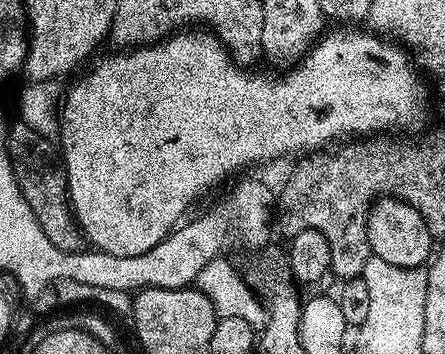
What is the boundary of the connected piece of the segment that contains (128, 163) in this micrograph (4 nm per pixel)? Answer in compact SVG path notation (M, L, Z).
M188 27L159 41L154 41L150 45L128 47L123 51L116 51L120 53L112 53L109 57L102 58L89 73L81 72L79 74L81 77L69 89L67 86L62 97L58 114L58 138L60 137L58 153L62 158L64 174L68 180L70 208L87 244L93 250L109 252L110 255L142 255L181 224L180 216L191 207L195 197L202 196L207 189L214 188L219 181L226 180L231 173L236 173L247 165L260 165L263 161L272 161L275 157L288 157L291 153L307 155L324 151L333 143L359 138L356 137L359 133L380 135L378 133L383 129L404 129L407 125L418 124L428 113L428 89L424 86L425 78L422 73L422 78L420 78L420 73L416 70L417 62L410 56L409 50L395 40L377 35L372 31L359 33L356 30L359 28L356 27L345 29L348 29L345 33L325 32L304 54L302 63L293 64L289 68L293 69L289 73L282 74L281 77L271 77L268 73L251 73L248 70L251 68L241 67L228 52L224 42L204 27Z

